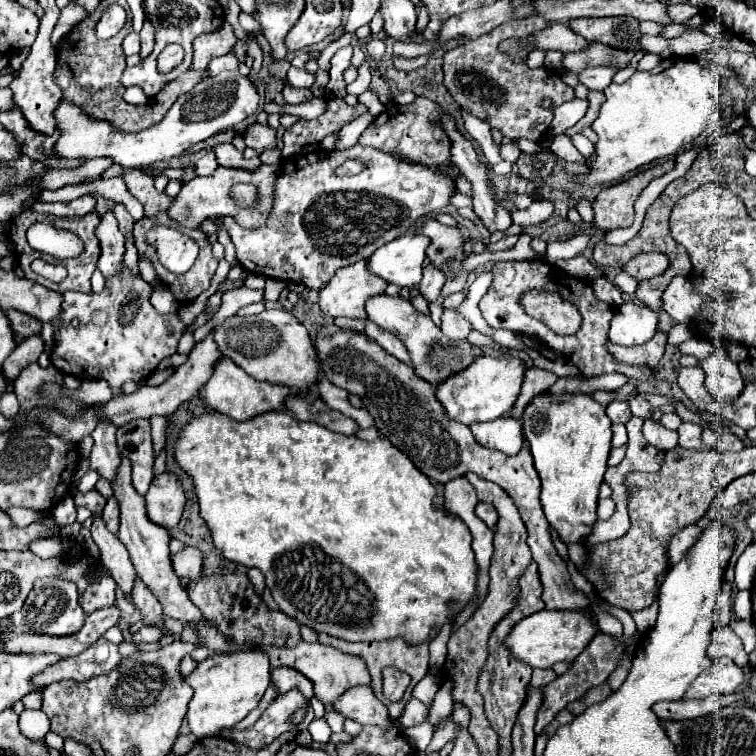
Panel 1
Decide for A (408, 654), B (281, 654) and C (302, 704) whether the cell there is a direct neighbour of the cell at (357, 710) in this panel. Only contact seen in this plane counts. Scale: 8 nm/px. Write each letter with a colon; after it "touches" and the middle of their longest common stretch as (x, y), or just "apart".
A: touches (382, 702)
B: touches (349, 689)
C: apart

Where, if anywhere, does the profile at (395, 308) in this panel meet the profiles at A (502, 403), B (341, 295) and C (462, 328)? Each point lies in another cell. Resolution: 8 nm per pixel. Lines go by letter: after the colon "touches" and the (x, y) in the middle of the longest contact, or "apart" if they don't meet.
A: touches (456, 374)
B: touches (367, 302)
C: touches (450, 337)

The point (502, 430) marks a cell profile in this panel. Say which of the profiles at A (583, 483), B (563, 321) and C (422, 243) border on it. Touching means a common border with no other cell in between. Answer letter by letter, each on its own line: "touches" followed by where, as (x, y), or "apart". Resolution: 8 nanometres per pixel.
A: touches (522, 430)
B: apart
C: apart

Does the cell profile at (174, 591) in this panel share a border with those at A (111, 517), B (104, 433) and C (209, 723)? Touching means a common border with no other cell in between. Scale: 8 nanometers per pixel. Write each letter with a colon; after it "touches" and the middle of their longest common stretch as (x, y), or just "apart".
A: touches (119, 514)
B: touches (117, 468)
C: touches (234, 650)

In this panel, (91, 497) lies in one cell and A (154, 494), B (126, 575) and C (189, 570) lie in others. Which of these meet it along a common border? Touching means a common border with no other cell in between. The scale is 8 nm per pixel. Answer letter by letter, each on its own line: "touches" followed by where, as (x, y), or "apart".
A: apart
B: touches (93, 521)
C: apart

